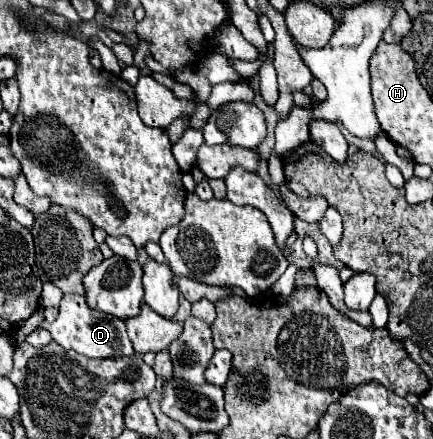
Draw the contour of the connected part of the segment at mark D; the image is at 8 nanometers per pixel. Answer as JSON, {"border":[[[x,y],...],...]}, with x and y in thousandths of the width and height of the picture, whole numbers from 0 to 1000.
{"border":[[[155,670],[141,683],[136,720],[122,738],[109,743],[122,774],[136,779],[150,797],[173,797],[201,815],[256,815],[256,811],[307,811],[307,788],[289,756],[289,733],[279,724],[261,724],[256,715],[238,715],[219,702],[201,697],[196,674]]]}

